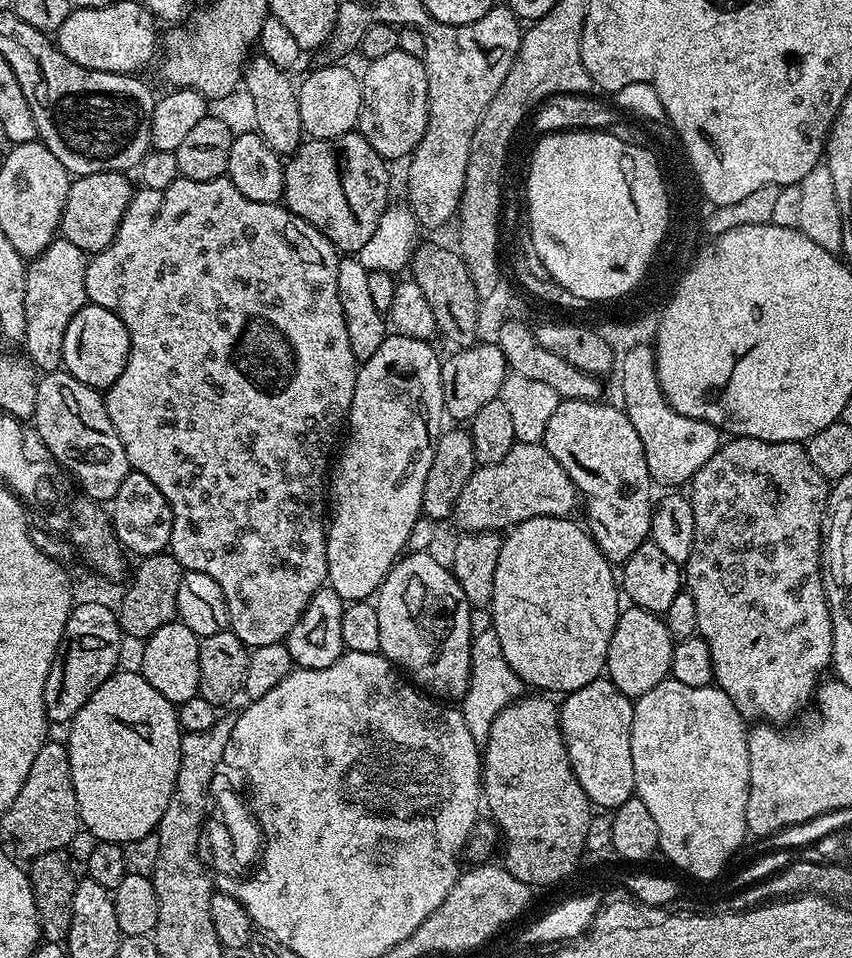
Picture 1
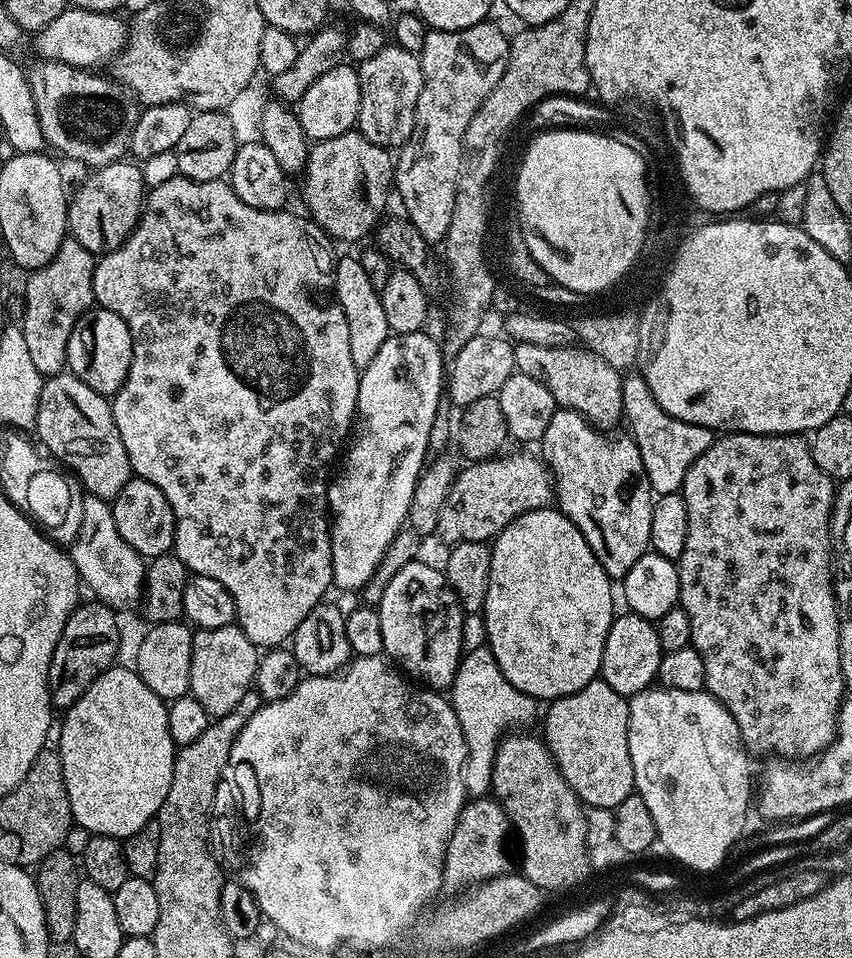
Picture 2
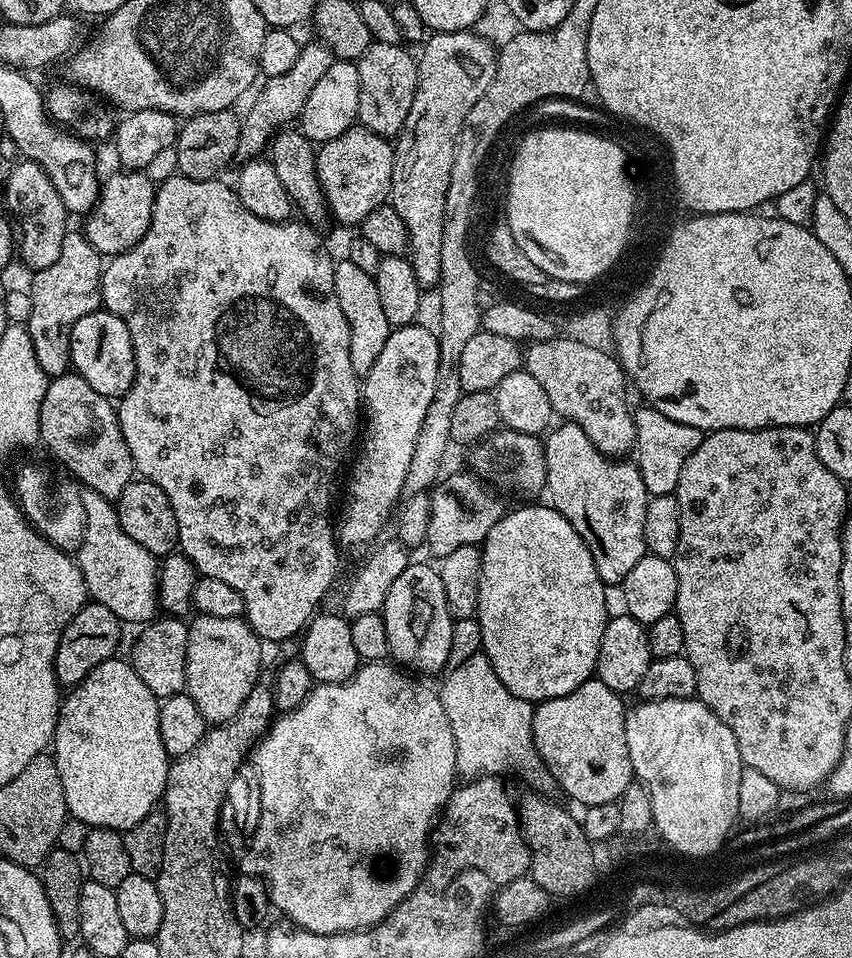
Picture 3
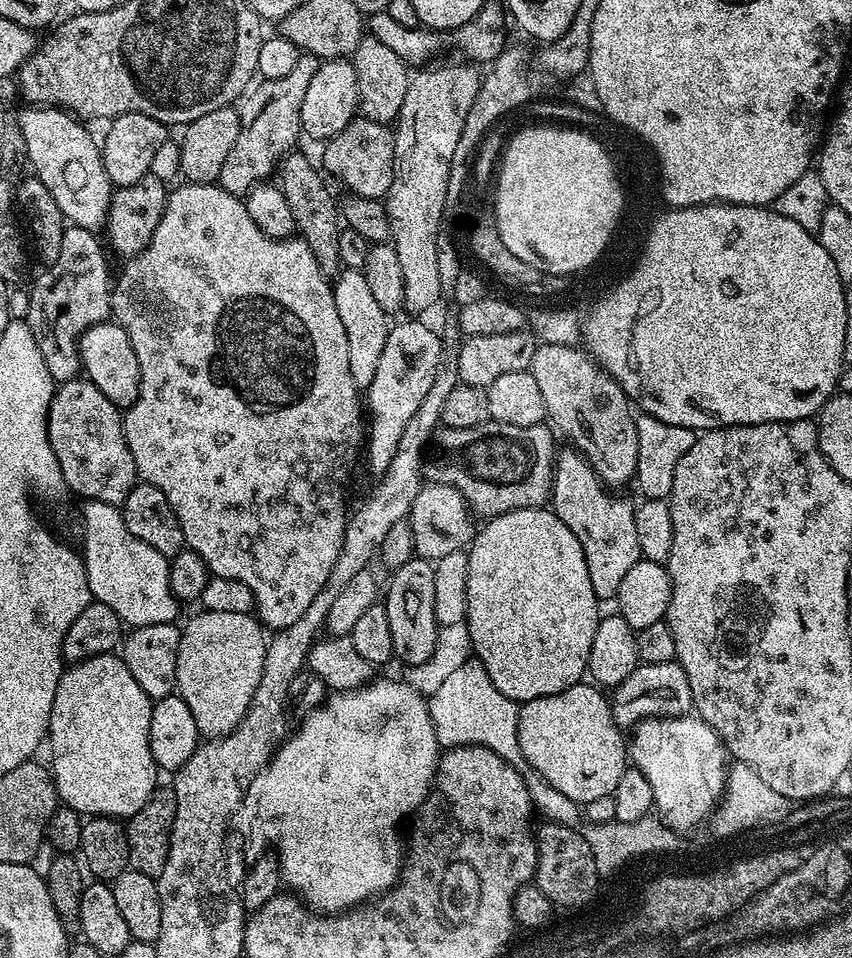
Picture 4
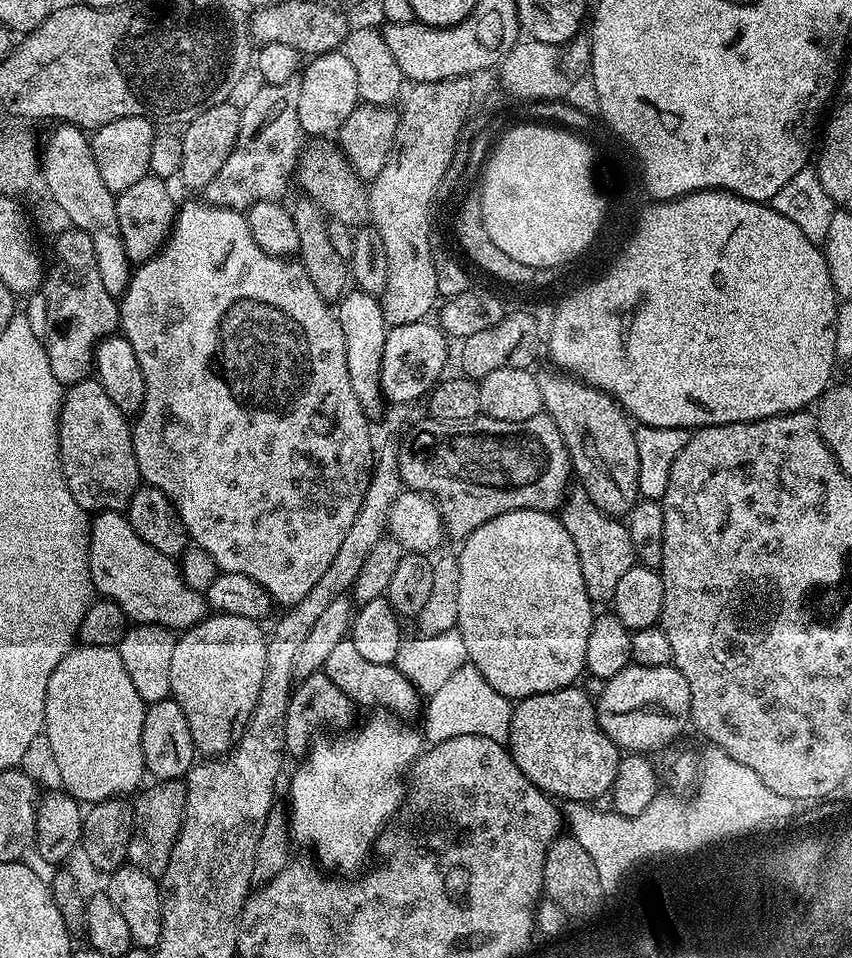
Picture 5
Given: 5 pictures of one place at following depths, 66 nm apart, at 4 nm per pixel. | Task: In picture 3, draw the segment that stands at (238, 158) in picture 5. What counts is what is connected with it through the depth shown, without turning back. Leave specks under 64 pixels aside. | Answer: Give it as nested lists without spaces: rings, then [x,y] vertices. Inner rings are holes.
[[[313,42],[305,43],[300,49],[294,66],[286,70],[286,74],[267,77],[264,89],[256,96],[256,101],[248,108],[248,114],[244,114],[241,126],[238,146],[236,147],[236,156],[241,161],[247,162],[253,158],[259,157],[260,152],[269,147],[270,141],[281,128],[291,125],[299,117],[300,111],[306,106],[306,98],[310,98],[310,90],[322,79],[322,74],[330,70],[333,62],[331,48],[327,44]]]

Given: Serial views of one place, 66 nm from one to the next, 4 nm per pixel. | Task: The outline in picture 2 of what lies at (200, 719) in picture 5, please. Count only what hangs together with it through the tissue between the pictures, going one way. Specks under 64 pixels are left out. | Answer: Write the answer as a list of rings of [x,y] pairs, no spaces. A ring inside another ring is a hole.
[[[236,623],[224,627],[197,629],[192,635],[191,666],[189,693],[195,697],[203,708],[208,711],[209,717],[225,716],[234,710],[246,691],[252,688],[256,678],[260,652],[255,644],[250,642],[244,631]]]

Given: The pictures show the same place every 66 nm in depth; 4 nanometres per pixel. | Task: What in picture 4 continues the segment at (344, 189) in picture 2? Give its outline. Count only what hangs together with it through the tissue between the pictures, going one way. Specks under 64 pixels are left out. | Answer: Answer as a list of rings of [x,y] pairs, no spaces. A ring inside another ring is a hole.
[[[363,118],[354,119],[346,126],[346,130],[342,130],[323,145],[323,171],[329,177],[332,175],[334,179],[341,180],[349,188],[347,191],[351,195],[367,200],[380,200],[387,197],[392,185],[395,145],[396,138],[389,125]]]

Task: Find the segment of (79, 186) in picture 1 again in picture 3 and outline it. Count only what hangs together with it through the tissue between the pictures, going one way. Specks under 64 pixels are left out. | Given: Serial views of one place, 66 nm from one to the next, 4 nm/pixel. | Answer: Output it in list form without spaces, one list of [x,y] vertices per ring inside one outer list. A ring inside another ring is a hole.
[[[144,170],[119,171],[101,183],[100,196],[91,212],[87,213],[85,220],[88,221],[82,225],[83,234],[90,246],[94,246],[94,250],[98,250],[104,258],[121,256],[133,248],[144,237],[146,230],[150,230],[154,214],[157,181],[151,180]]]

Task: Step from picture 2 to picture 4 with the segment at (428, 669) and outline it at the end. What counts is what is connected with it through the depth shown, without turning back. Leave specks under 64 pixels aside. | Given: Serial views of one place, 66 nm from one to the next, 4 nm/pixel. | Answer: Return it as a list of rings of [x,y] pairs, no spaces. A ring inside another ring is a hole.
[[[413,558],[406,561],[402,567],[395,569],[391,576],[392,581],[389,584],[387,581],[386,595],[383,597],[382,603],[386,610],[386,618],[390,618],[390,638],[394,638],[395,659],[397,661],[400,659],[404,666],[421,664],[426,662],[426,658],[430,658],[430,654],[434,654],[438,631],[434,614],[434,567],[429,561]]]

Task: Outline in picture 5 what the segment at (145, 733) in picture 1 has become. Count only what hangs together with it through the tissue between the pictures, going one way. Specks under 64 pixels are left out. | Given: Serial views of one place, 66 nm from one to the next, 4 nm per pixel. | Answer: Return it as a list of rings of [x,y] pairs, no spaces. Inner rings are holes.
[[[72,647],[54,666],[50,682],[46,682],[42,736],[45,741],[48,739],[60,775],[59,787],[84,806],[135,793],[141,787],[140,779],[146,776],[142,758],[145,711],[145,702],[138,698],[138,690],[134,690],[134,682],[130,682],[130,674],[126,674],[115,647]]]

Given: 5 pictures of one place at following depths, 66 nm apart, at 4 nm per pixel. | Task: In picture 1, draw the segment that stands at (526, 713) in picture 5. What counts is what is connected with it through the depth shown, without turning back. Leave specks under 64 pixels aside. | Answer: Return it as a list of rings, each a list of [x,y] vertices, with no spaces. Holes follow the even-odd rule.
[[[607,678],[567,693],[563,700],[559,705],[560,729],[582,790],[586,790],[597,809],[614,810],[622,806],[622,802],[633,799],[636,791],[634,758],[630,758],[633,701],[619,692]]]

